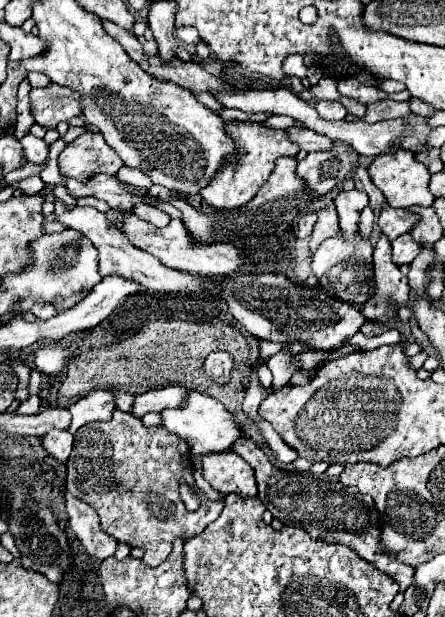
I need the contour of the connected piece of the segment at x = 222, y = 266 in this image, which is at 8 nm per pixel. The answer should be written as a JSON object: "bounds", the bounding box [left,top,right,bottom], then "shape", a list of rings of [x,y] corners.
{"bounds":[107,211,243,275],"shape":[[[107,211],[107,219],[109,223],[115,227],[115,221],[117,219],[123,219],[125,221],[125,231],[123,235],[141,251],[147,251],[151,255],[155,255],[163,265],[167,267],[173,267],[173,269],[181,269],[181,271],[187,271],[187,273],[199,273],[199,275],[229,275],[229,273],[237,273],[243,269],[243,253],[231,245],[231,243],[215,243],[215,245],[199,245],[195,243],[183,221],[179,219],[173,219],[167,227],[163,229],[157,229],[153,227],[151,223],[147,221],[141,221],[133,211],[131,213],[123,213],[123,211]]]}

